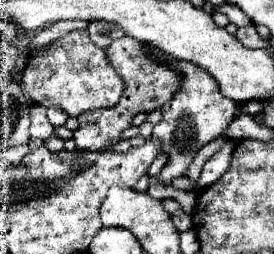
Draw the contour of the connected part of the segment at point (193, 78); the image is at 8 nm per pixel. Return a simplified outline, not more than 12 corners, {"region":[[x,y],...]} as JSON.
{"region":[[145,44],[181,76],[153,136],[165,184],[225,132],[237,104],[199,66]]}

